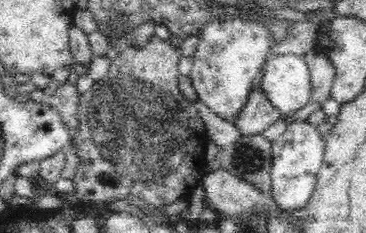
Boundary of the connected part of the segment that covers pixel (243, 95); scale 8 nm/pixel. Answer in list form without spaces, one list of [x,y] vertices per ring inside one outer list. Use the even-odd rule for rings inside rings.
[[[232,16],[223,20],[208,20],[198,33],[199,44],[193,55],[193,68],[189,73],[197,97],[212,112],[226,121],[233,121],[252,91],[252,82],[260,73],[272,47],[274,34],[264,22]]]

